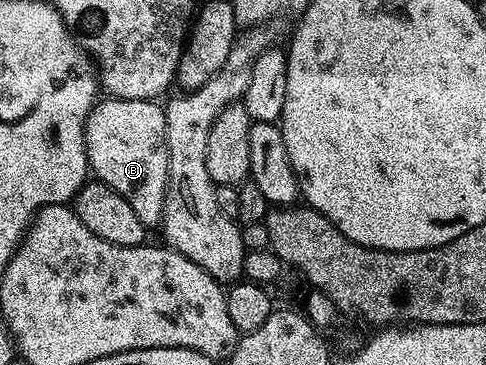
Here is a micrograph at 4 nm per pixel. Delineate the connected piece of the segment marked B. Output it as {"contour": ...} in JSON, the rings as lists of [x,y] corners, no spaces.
{"contour":[[[110,96],[96,101],[85,124],[85,148],[90,173],[113,192],[117,192],[137,212],[137,220],[148,228],[158,227],[163,220],[163,205],[169,176],[169,152],[167,151],[167,121],[165,109],[155,100],[125,100]]]}

